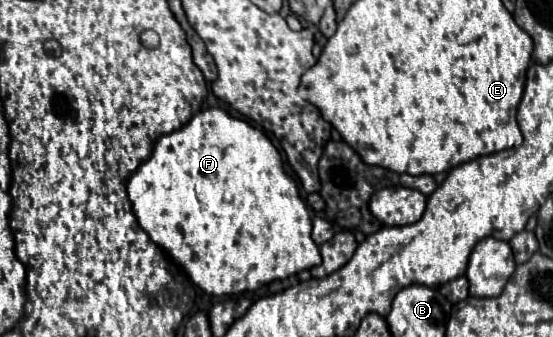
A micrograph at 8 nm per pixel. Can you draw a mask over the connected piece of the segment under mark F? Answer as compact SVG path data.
M207 108L207 110L199 112L197 116L193 116L193 120L187 122L181 130L175 130L171 134L161 136L157 146L153 148L151 158L145 160L133 172L133 176L129 178L127 194L129 194L129 200L133 204L133 214L135 214L137 222L139 222L139 226L149 234L149 238L157 246L167 250L173 256L173 260L179 262L185 268L185 272L189 274L193 284L197 284L205 294L211 294L211 296L235 296L235 294L241 294L241 292L257 290L263 284L269 284L273 280L289 278L289 276L293 276L293 274L297 274L301 270L309 270L309 268L321 264L319 248L311 240L311 216L307 214L307 204L299 196L299 188L293 182L293 178L283 170L283 162L281 162L281 156L279 156L277 148L271 144L271 140L263 132L259 132L257 128L251 128L243 120L237 120L237 118L229 116L221 108Z

